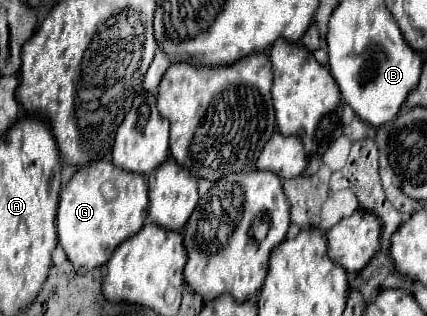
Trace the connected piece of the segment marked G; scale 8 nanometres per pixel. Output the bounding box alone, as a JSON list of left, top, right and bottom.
[56,161,148,273]

